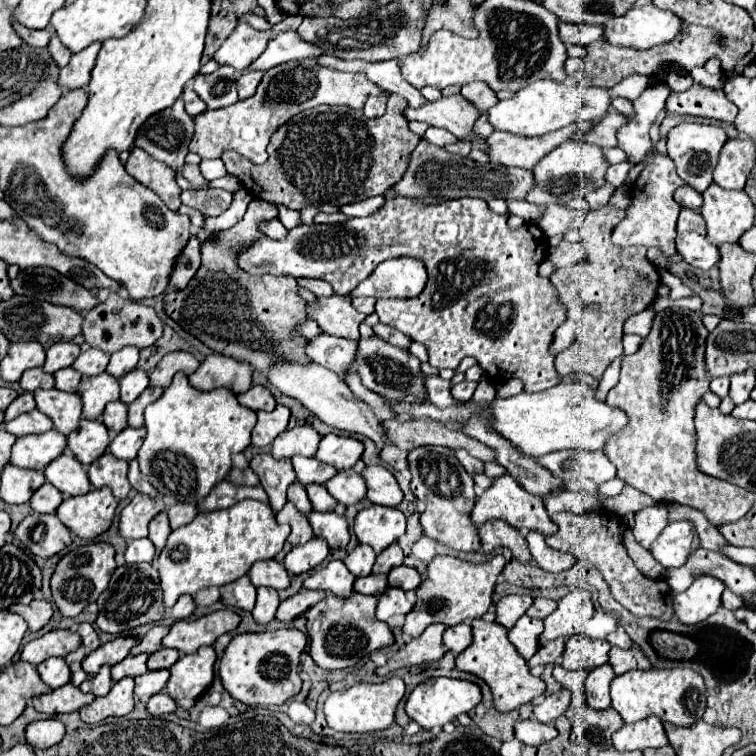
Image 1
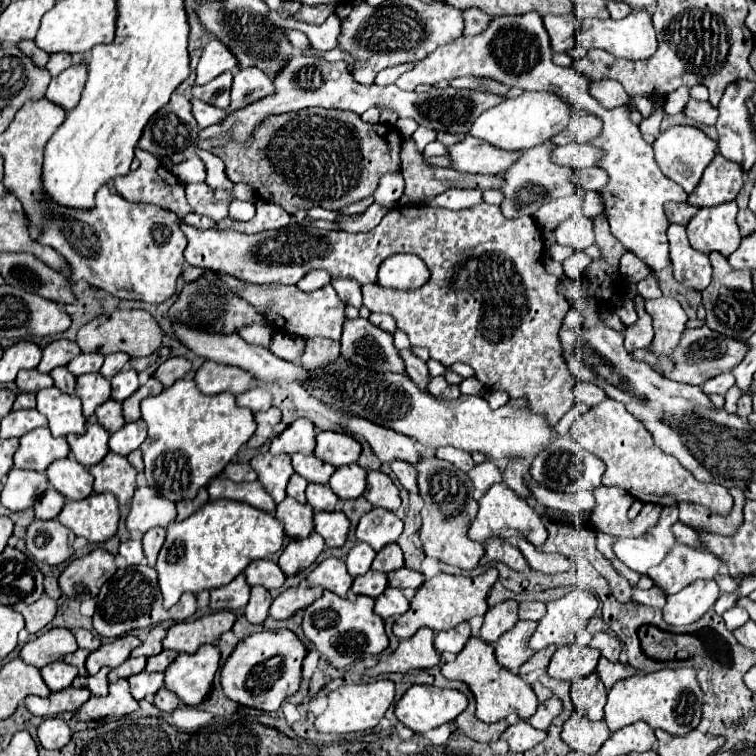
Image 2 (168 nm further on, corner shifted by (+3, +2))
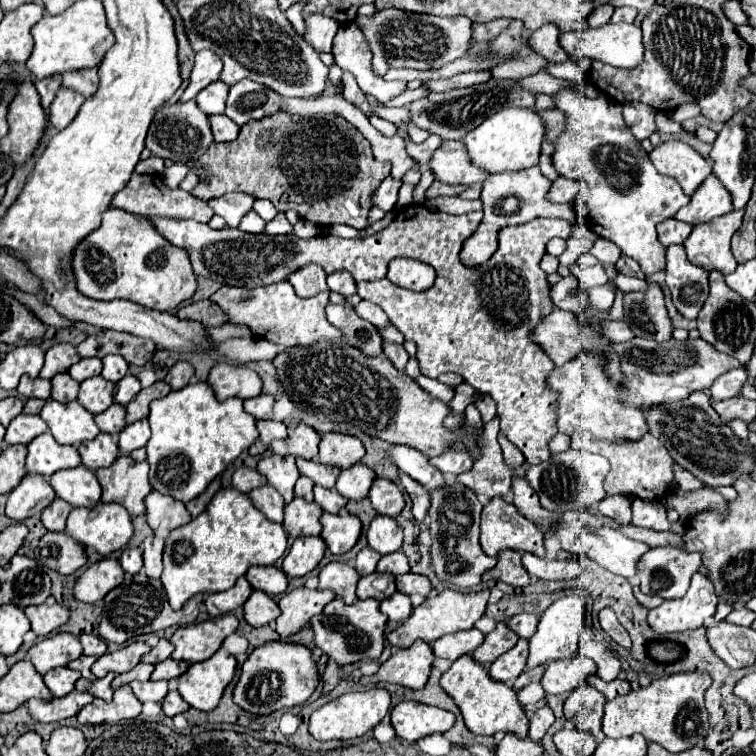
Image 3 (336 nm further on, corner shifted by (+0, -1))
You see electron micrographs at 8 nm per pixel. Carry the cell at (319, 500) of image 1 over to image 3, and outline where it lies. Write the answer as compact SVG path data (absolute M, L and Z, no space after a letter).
M314 486L314 502L320 504L320 508L324 512L330 512L330 514L338 514L344 510L346 506L346 498L340 496L336 490L328 490L328 488L322 488L322 486Z

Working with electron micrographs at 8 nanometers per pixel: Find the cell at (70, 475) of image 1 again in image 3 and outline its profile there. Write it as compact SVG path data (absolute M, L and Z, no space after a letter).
M76 466L68 470L58 470L52 480L52 488L56 490L56 496L66 500L72 506L94 506L100 502L102 488L94 476L92 470L86 466Z

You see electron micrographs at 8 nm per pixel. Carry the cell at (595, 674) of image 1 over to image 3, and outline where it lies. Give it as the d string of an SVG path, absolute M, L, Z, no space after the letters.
M580 684L564 702L566 720L574 722L586 734L602 736L602 716L604 716L604 694L600 694L590 684Z

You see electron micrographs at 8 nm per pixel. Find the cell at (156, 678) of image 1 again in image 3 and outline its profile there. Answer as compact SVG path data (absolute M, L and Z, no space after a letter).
M136 680L130 686L132 686L132 690L134 690L134 694L140 702L148 702L148 700L160 702L168 694L168 682L166 680L160 680L160 682L154 682L154 680L140 682L140 680Z

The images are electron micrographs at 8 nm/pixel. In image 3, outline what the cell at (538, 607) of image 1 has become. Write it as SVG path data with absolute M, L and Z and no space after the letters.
M516 614L508 620L508 626L518 634L518 636L526 636L530 638L536 632L538 626L538 616L536 614Z

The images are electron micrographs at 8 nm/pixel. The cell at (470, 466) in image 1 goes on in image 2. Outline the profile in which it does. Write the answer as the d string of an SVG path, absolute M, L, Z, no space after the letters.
M441 447L441 449L437 449L435 451L435 457L437 459L445 459L445 461L449 461L449 463L453 463L457 469L461 469L461 471L471 471L473 467L475 467L475 463L473 463L473 459L471 459L471 455L467 453L467 451L461 451L461 449L455 449L455 447Z

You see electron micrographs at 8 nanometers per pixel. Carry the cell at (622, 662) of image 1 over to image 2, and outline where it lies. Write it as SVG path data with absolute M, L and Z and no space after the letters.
M599 659L599 665L597 665L597 677L603 681L603 685L607 689L611 689L617 681L621 679L627 679L627 677L633 677L637 673L637 669L633 669L631 665L623 665L623 663L609 663L607 659Z

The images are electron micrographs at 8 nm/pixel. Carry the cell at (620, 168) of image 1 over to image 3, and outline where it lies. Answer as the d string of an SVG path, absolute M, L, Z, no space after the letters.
M558 178L552 182L552 190L550 190L550 196L552 202L574 202L576 196L580 194L582 190L582 182L578 180L572 180L572 178Z

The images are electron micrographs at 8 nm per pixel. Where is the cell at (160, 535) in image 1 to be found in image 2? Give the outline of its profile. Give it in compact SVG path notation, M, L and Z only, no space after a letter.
M163 527L149 529L149 531L143 535L143 551L145 551L145 557L147 557L149 567L155 565L163 541L165 541L165 529L163 529Z

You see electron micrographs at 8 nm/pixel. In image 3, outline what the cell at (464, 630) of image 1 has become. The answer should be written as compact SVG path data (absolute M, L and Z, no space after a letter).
M478 628L460 630L454 634L446 634L446 636L438 638L436 642L432 642L432 650L438 658L456 660L462 654L474 652L476 646L480 646L480 640L484 640L484 634Z

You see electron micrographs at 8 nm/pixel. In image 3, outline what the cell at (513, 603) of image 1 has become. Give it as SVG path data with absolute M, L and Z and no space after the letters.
M504 620L492 632L488 632L484 636L484 642L472 652L472 656L474 656L474 660L490 666L500 654L510 650L516 642L518 642L518 634L512 632Z

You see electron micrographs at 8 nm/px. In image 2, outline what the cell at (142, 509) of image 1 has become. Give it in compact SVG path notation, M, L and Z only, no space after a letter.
M139 487L131 501L131 513L127 517L127 527L131 533L145 533L153 527L167 527L175 521L175 503L157 495L151 487Z

